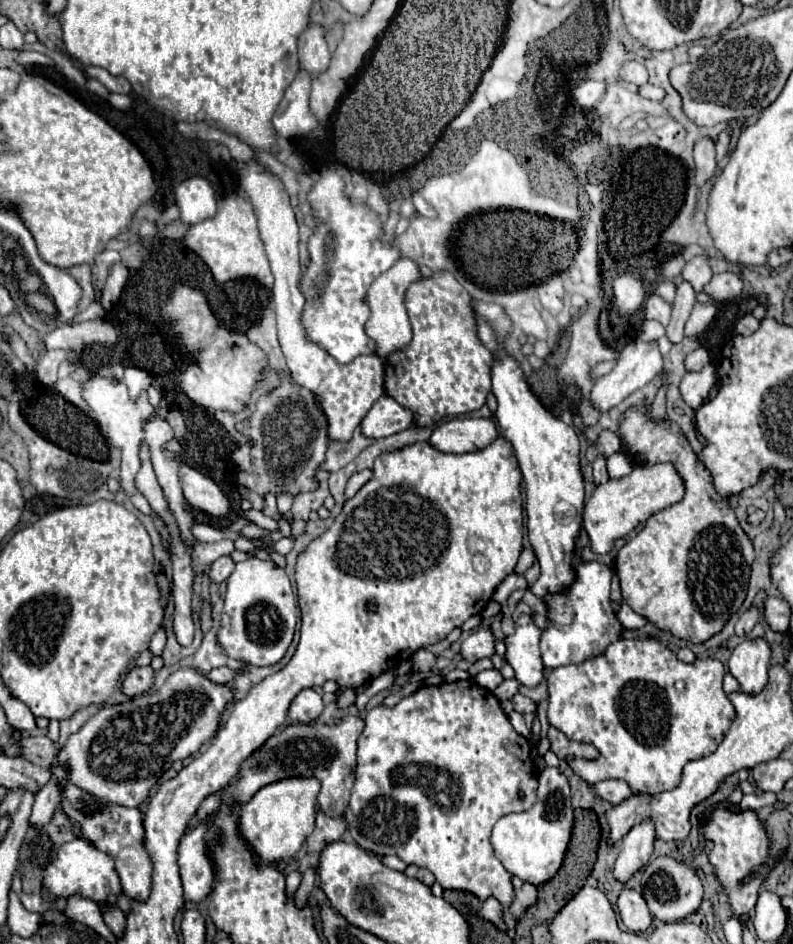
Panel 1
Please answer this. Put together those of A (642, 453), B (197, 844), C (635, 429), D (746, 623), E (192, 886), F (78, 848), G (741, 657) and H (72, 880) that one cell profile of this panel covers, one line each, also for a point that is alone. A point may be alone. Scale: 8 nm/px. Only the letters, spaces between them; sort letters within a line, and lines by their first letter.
A C
B E
D
F H
G

